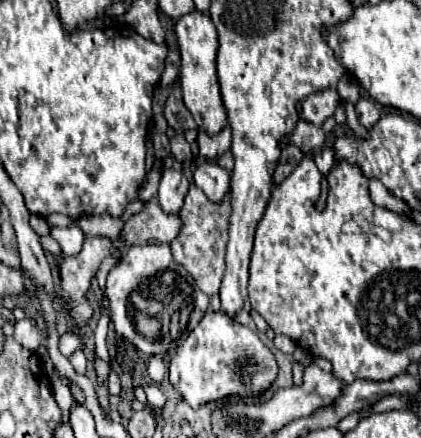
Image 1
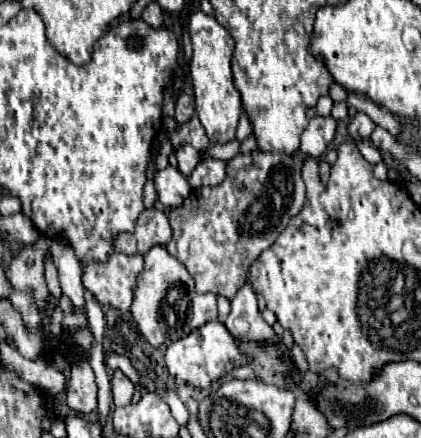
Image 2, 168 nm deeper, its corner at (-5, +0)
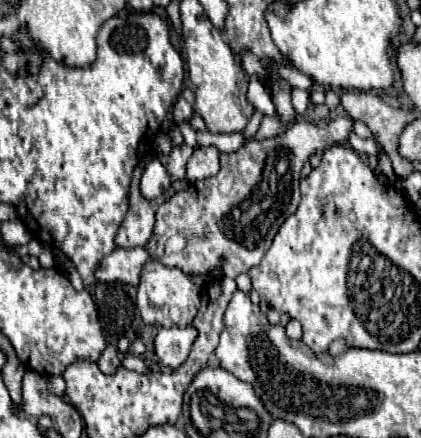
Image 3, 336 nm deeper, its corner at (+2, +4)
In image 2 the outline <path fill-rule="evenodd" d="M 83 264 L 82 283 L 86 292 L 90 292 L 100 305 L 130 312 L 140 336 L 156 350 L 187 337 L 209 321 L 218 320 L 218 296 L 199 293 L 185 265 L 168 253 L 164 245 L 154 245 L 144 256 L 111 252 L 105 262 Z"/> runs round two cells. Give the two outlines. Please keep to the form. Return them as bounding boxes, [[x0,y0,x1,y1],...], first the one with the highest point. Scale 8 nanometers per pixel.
[[130,245,218,350],[82,252,144,312]]

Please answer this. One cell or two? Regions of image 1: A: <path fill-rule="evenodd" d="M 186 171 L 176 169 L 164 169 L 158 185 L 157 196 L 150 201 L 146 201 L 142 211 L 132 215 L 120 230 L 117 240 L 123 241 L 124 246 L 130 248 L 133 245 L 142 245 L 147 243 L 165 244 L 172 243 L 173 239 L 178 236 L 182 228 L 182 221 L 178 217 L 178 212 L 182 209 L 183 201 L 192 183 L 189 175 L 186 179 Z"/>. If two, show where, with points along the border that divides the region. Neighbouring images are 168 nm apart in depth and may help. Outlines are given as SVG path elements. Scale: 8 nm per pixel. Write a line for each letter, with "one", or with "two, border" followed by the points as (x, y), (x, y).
A: two, border (156, 197), (157, 203), (165, 212), (176, 214)

